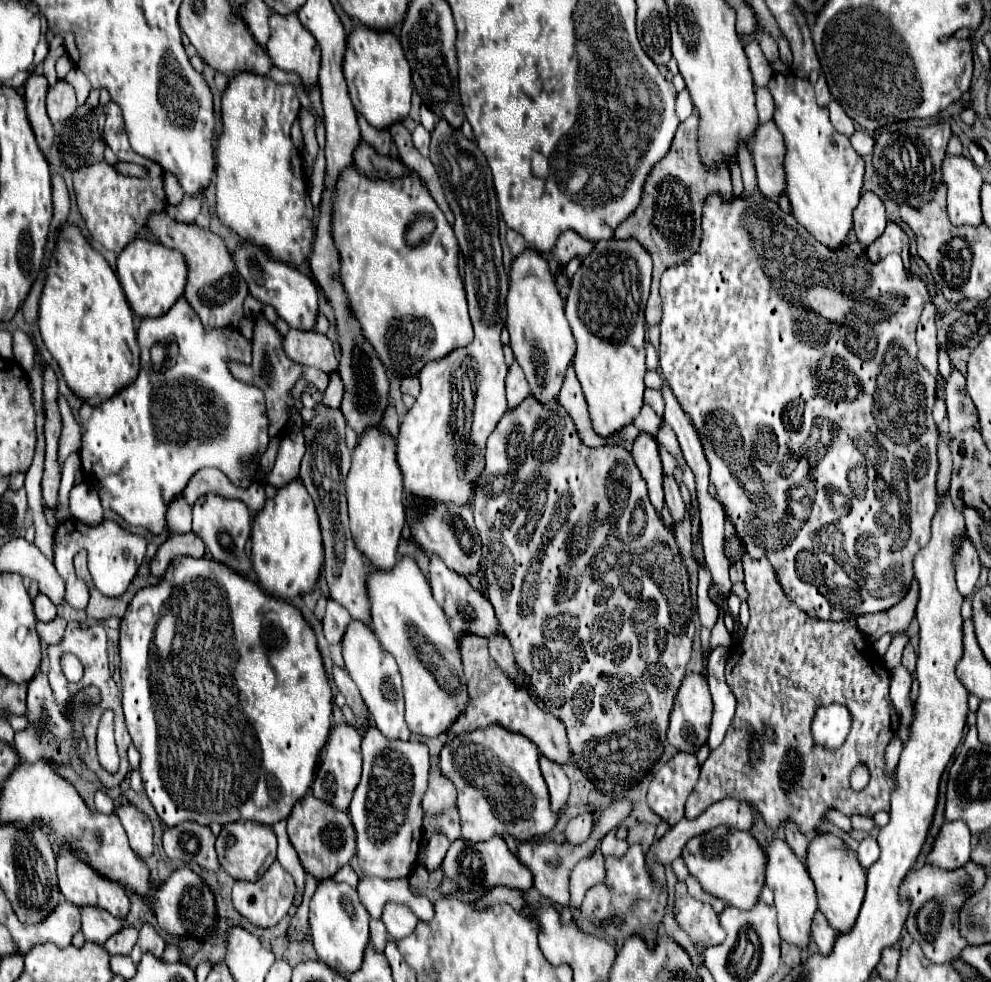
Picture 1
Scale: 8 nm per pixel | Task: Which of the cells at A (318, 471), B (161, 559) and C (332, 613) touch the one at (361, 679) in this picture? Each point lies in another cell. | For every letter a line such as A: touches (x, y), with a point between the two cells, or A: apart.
A: touches (361, 622)
B: apart
C: touches (345, 631)

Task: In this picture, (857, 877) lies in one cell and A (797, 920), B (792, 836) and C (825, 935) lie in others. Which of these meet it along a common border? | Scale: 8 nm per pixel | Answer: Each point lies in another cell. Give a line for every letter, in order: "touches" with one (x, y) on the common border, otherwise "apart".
A: touches (813, 884)
B: touches (807, 849)
C: touches (828, 922)

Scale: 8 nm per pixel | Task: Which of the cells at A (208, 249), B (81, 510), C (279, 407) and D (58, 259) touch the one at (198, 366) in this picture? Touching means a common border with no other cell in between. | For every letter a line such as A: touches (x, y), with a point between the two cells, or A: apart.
A: touches (201, 319)
B: touches (96, 493)
C: touches (265, 409)
D: touches (130, 382)

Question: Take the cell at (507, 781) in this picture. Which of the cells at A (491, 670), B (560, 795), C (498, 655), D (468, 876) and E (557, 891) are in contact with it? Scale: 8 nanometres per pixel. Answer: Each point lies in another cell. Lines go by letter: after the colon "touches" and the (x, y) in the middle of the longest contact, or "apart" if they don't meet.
A: touches (505, 730)
B: touches (547, 786)
C: apart
D: touches (483, 839)
E: touches (527, 840)

